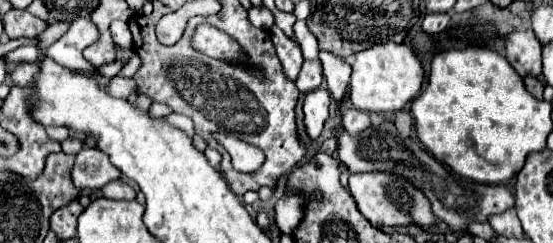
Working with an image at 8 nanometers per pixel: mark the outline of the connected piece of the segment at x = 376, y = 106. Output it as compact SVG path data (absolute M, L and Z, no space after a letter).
M385 43L373 45L371 49L359 51L351 59L353 75L351 75L351 103L359 111L375 111L375 113L395 113L401 111L409 101L413 101L423 85L423 65L417 59L413 47L405 43Z

